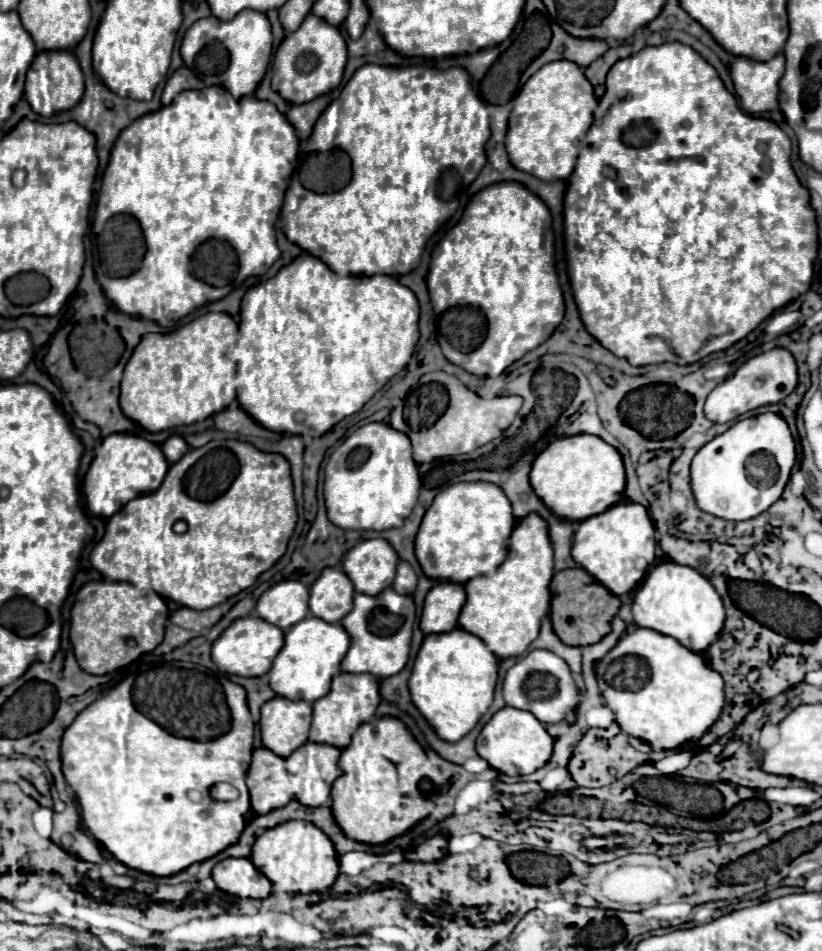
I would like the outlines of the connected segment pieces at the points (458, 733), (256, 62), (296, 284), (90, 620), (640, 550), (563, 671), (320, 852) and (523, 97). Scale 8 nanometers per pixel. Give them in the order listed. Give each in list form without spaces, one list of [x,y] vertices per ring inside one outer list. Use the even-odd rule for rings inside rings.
[[[454,628],[424,638],[408,684],[416,708],[430,722],[436,734],[446,742],[456,742],[466,736],[490,708],[496,680],[498,658],[488,650],[484,640],[464,632],[462,628]]]
[[[244,10],[234,20],[222,22],[216,16],[196,20],[180,46],[182,60],[204,84],[224,86],[234,98],[252,96],[266,74],[272,54],[272,30],[264,12]]]
[[[300,254],[294,258],[288,266],[284,266],[274,278],[261,282],[248,289],[242,298],[238,315],[232,317],[238,326],[236,344],[228,350],[228,364],[234,372],[234,388],[236,398],[242,404],[242,408],[264,428],[282,432],[282,434],[316,434],[322,436],[326,430],[330,430],[334,424],[338,424],[342,418],[358,412],[394,374],[398,374],[410,360],[414,346],[419,339],[419,304],[414,292],[406,286],[402,286],[394,276],[340,276],[332,272],[322,260],[316,260],[312,254]]]
[[[88,582],[78,594],[70,610],[70,642],[74,654],[78,652],[78,664],[88,674],[114,672],[140,654],[152,652],[164,638],[164,622],[168,618],[168,606],[156,592],[144,592],[130,582]],[[124,638],[134,638],[136,646],[128,646]]]
[[[622,500],[610,506],[606,512],[590,516],[576,526],[572,558],[588,574],[592,574],[602,586],[612,594],[622,596],[636,588],[636,584],[646,576],[656,556],[656,530],[642,504]]]
[[[532,650],[506,672],[504,700],[508,706],[532,712],[542,724],[550,724],[550,722],[560,722],[562,718],[572,722],[576,706],[580,702],[580,694],[572,680],[570,668],[564,660],[560,660],[552,652]]]
[[[288,820],[276,828],[264,830],[252,846],[250,860],[270,882],[280,884],[286,892],[326,892],[338,876],[334,844],[320,828],[306,820]]]
[[[570,60],[544,64],[544,68],[528,78],[512,100],[506,134],[510,162],[518,170],[540,180],[566,180],[576,164],[578,142],[593,123],[596,104],[598,100],[594,96],[594,88],[578,64],[572,64]]]

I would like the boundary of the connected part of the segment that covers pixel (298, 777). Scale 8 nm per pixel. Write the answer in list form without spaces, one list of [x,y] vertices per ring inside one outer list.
[[[306,742],[302,744],[296,752],[292,752],[286,758],[286,770],[290,774],[290,786],[294,792],[292,800],[302,802],[304,806],[324,806],[330,798],[330,788],[332,782],[340,776],[340,770],[336,766],[340,758],[340,750],[330,744],[316,744],[316,742]]]

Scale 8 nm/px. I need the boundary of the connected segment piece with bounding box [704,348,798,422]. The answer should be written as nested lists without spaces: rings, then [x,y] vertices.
[[[772,348],[762,352],[750,360],[746,360],[730,378],[718,384],[706,398],[704,412],[712,422],[728,422],[734,420],[758,406],[776,404],[784,400],[798,384],[798,370],[796,360],[786,348]]]

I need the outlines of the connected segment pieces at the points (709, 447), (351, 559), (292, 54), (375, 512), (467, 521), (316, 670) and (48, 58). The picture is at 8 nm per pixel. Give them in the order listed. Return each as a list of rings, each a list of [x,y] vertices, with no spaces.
[[[764,412],[738,420],[736,424],[742,426],[730,428],[704,444],[694,456],[690,468],[692,490],[698,508],[724,520],[748,520],[768,510],[788,484],[790,470],[796,460],[794,438],[780,414]]]
[[[372,538],[350,548],[342,566],[356,592],[376,596],[384,588],[392,586],[398,560],[400,558],[388,540]]]
[[[314,14],[304,18],[304,24],[288,34],[280,44],[272,64],[272,88],[292,104],[304,104],[334,90],[344,74],[346,66],[346,42],[338,28],[332,28],[326,20]]]
[[[370,422],[352,432],[326,462],[324,498],[328,520],[344,530],[388,530],[404,524],[404,518],[416,506],[422,480],[418,464],[412,460],[412,444],[404,432],[386,422]]]
[[[458,482],[436,494],[416,534],[416,558],[428,578],[450,578],[464,584],[468,578],[498,568],[508,552],[516,518],[500,486],[492,482]]]
[[[306,616],[286,630],[284,646],[274,658],[268,672],[268,682],[278,696],[290,700],[308,700],[310,704],[330,690],[330,680],[340,672],[340,662],[350,648],[352,638],[344,632],[342,624],[330,624],[316,616]]]
[[[38,52],[26,74],[24,88],[24,96],[36,114],[52,116],[54,112],[68,110],[80,102],[82,94],[84,94],[84,76],[72,52]]]

